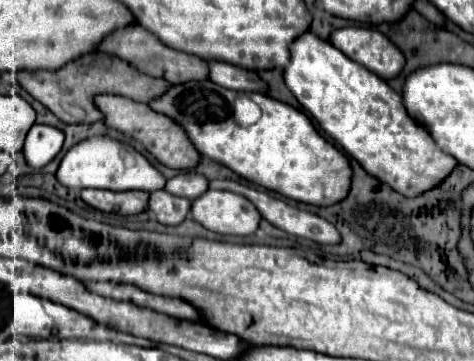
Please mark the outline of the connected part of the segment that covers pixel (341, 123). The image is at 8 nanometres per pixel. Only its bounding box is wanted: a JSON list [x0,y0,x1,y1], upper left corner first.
[285,32,457,196]

